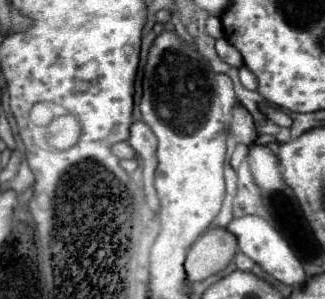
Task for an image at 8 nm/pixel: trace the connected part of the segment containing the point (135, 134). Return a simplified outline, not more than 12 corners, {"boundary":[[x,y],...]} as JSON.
{"boundary":[[144,122],[130,128],[130,146],[142,158],[144,190],[152,210],[158,210],[154,190],[154,156],[158,140]]}

